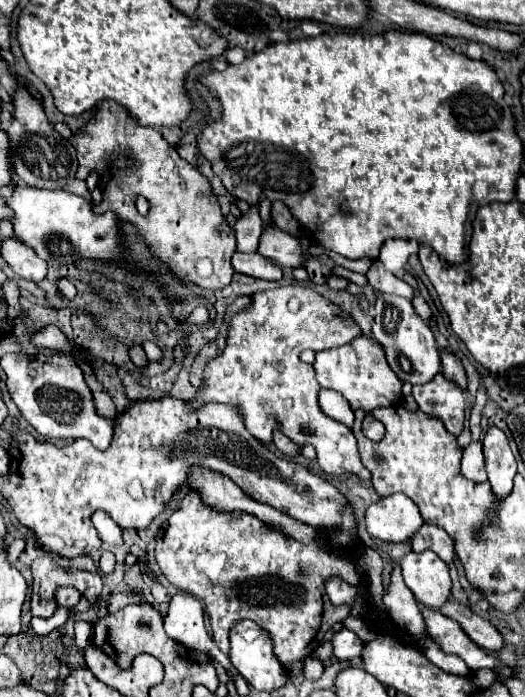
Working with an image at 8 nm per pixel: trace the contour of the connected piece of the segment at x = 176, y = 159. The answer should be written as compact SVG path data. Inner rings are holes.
M105 99L97 103L95 117L71 137L71 143L79 159L75 177L87 179L91 171L99 173L103 201L93 205L93 211L113 211L119 221L137 225L151 257L167 265L175 279L213 291L231 283L231 257L235 253L233 229L229 229L209 181L175 153L159 129L141 127L119 103ZM137 197L149 201L149 213L145 217L135 207Z

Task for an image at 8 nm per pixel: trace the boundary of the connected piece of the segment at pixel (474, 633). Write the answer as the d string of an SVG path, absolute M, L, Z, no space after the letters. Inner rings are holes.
M449 599L445 605L441 605L441 613L453 621L457 621L463 631L469 635L469 639L473 643L477 643L479 647L487 649L487 651L497 651L503 645L503 637L499 635L499 631L485 619L481 619L477 613L473 613L467 605L461 605L459 611L455 611L455 599Z

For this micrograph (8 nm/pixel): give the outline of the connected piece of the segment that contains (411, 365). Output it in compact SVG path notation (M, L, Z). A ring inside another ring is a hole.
M381 293L375 303L373 339L383 347L389 367L401 381L409 381L411 385L423 385L429 383L441 371L441 357L435 337L427 323L415 313L411 301L405 297Z

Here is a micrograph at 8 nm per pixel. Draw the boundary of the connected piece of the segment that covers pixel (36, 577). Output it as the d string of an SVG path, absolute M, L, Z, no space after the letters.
M43 555L39 559L33 561L31 565L31 573L33 573L33 593L31 593L31 615L35 617L51 617L57 609L55 603L55 589L61 585L71 585L75 589L81 591L81 595L85 599L89 599L91 605L95 605L99 601L103 583L101 583L101 573L99 569L95 569L95 563L91 557L81 555L81 557L73 557L73 559L65 559L59 555Z

